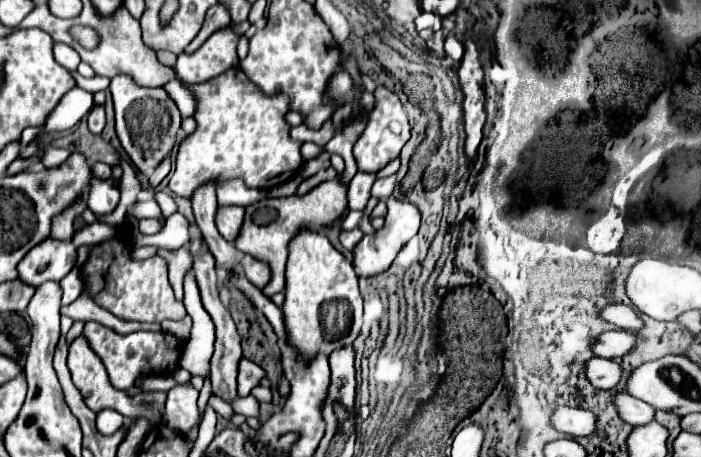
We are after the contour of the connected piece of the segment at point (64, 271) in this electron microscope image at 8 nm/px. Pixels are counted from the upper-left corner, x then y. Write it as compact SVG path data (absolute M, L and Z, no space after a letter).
M53 240L41 242L19 262L19 276L31 286L39 286L47 280L59 282L65 278L77 264L77 246L71 240Z

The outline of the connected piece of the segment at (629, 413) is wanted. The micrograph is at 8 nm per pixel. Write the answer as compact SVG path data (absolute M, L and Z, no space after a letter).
M625 392L617 394L615 406L617 406L617 412L621 414L621 418L625 422L629 422L631 426L645 426L651 420L655 420L655 408L651 404L641 402Z

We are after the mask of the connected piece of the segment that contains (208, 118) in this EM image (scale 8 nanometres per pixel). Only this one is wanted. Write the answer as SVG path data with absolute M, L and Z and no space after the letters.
M229 68L227 72L219 74L217 78L207 80L205 84L191 86L195 92L199 106L195 112L197 130L181 142L179 154L177 154L177 170L169 180L169 188L173 194L191 198L197 188L201 188L207 182L223 184L233 178L241 178L247 188L261 188L269 190L283 182L287 182L303 164L301 160L301 142L295 142L289 138L289 124L285 122L285 114L289 112L287 96L263 96L263 92L243 74L241 68Z

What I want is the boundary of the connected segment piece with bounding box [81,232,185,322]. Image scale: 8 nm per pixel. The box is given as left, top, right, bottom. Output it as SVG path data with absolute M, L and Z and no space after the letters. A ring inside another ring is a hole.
M121 232L121 234L119 234L119 238L117 238L117 240L109 240L109 242L103 242L103 244L97 244L97 246L95 246L95 248L93 248L93 252L91 252L91 258L89 258L89 260L87 260L87 264L85 264L85 266L83 266L83 270L81 270L81 274L83 274L83 280L85 280L85 288L87 288L87 290L89 290L89 292L91 292L91 296L93 296L93 300L95 300L95 302L97 302L97 304L99 304L99 306L103 306L103 308L107 308L107 310L109 310L109 312L113 312L113 314L115 314L115 316L119 316L119 318L123 318L123 320L137 320L137 322L163 322L163 320L181 320L181 318L183 318L183 316L185 316L185 308L183 308L183 302L179 302L179 300L177 300L177 298L175 298L175 294L173 294L173 288L171 288L171 284L169 284L169 280L167 280L167 262L165 262L165 260L163 260L163 258L161 258L161 256L151 256L151 258L147 258L147 260L131 260L131 258L129 258L129 248L125 248L125 242L127 242L127 240L125 240L125 236L123 236L123 232ZM105 268L107 268L107 270L109 270L109 280L107 280L107 274L105 274L105 276L103 276L103 270L105 270Z

